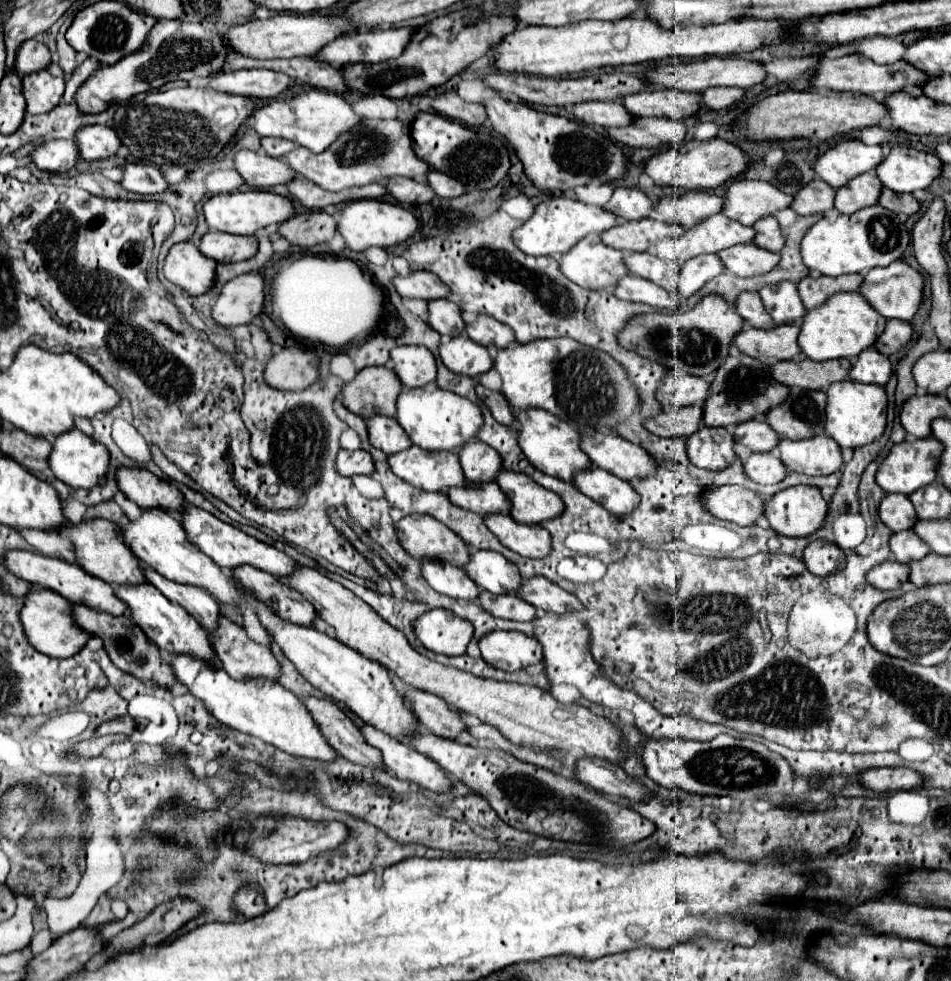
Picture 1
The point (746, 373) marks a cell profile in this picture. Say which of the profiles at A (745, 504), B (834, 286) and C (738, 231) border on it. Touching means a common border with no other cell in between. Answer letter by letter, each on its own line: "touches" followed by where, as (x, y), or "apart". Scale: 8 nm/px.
A: apart
B: apart
C: apart

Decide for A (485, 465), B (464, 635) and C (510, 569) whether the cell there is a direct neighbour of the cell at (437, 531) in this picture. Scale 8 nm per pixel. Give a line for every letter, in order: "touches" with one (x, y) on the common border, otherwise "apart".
A: apart
B: apart
C: touches (469, 557)

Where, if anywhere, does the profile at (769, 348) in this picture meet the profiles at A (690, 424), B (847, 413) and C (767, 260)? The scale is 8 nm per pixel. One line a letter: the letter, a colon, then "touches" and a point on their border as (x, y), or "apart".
A: apart
B: apart
C: apart

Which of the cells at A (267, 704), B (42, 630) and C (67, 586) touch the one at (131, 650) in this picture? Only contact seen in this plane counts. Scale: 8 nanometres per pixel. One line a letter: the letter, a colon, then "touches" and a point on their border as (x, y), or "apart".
A: touches (172, 669)
B: touches (78, 624)
C: touches (99, 610)

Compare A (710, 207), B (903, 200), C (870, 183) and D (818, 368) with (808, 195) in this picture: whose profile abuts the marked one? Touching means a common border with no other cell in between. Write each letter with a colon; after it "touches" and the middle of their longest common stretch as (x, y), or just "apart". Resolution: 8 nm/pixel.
A: apart
B: apart
C: touches (834, 200)
D: apart

